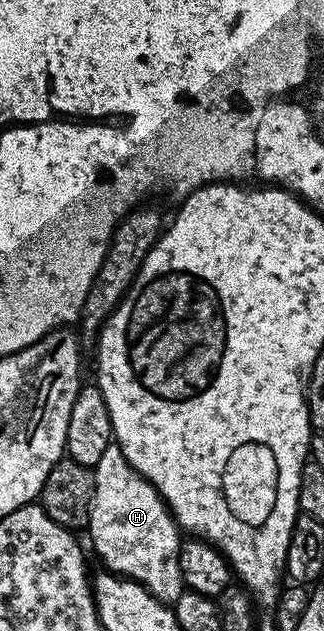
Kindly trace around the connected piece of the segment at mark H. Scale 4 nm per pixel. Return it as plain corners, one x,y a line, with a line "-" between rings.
112,444
100,456
100,464
94,471
94,495
90,509
88,535
98,558
111,574
131,578
139,582
152,596
172,604
184,593
180,576
180,527
170,515
170,509
147,478
140,476
124,456
124,452

